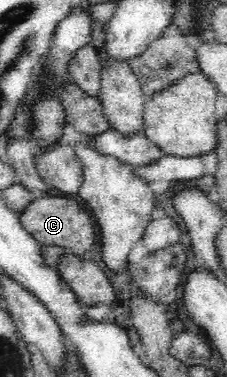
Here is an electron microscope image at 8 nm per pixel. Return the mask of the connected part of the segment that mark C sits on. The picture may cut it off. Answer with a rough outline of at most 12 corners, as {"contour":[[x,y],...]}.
{"contour":[[44,195],[20,214],[22,227],[56,266],[100,239],[78,197]]}

